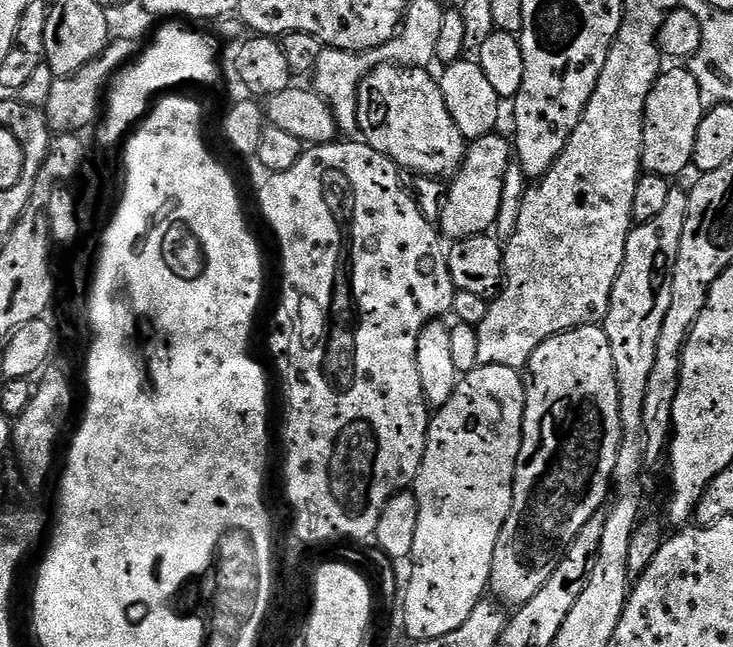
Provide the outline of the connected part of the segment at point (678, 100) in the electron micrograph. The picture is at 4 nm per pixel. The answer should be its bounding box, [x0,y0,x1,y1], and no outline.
[640,66,705,178]

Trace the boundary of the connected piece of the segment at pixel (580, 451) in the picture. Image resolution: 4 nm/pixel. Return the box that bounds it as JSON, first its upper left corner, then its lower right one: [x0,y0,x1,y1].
[488,324,619,606]

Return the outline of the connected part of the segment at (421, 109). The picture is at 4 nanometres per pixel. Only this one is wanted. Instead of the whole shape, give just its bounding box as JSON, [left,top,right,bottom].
[356,64,466,178]

